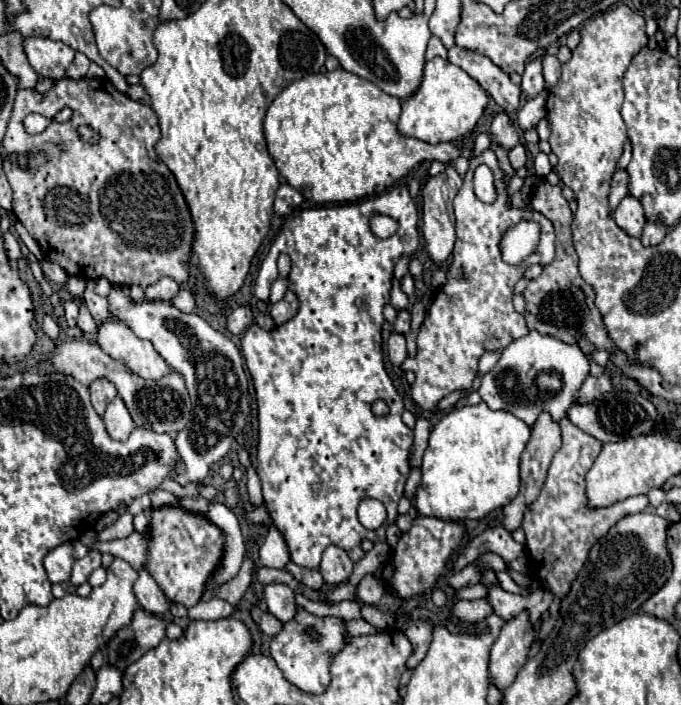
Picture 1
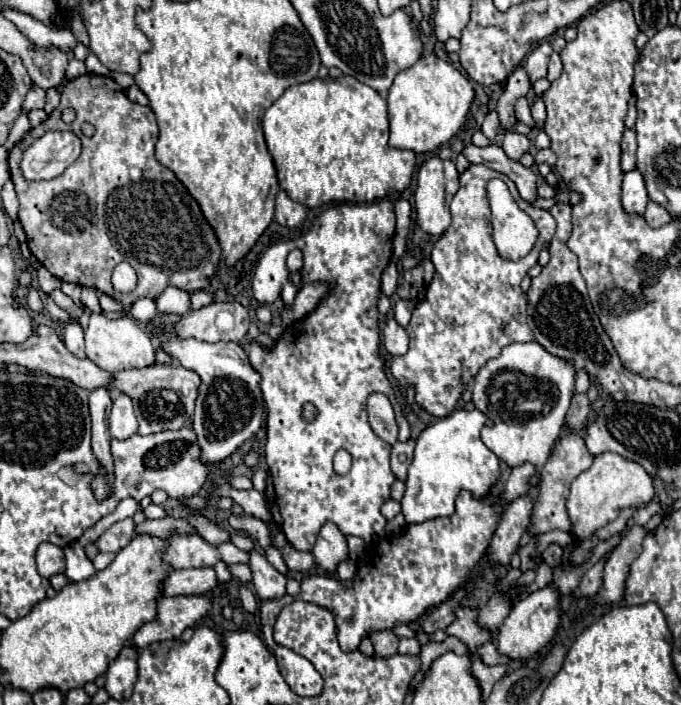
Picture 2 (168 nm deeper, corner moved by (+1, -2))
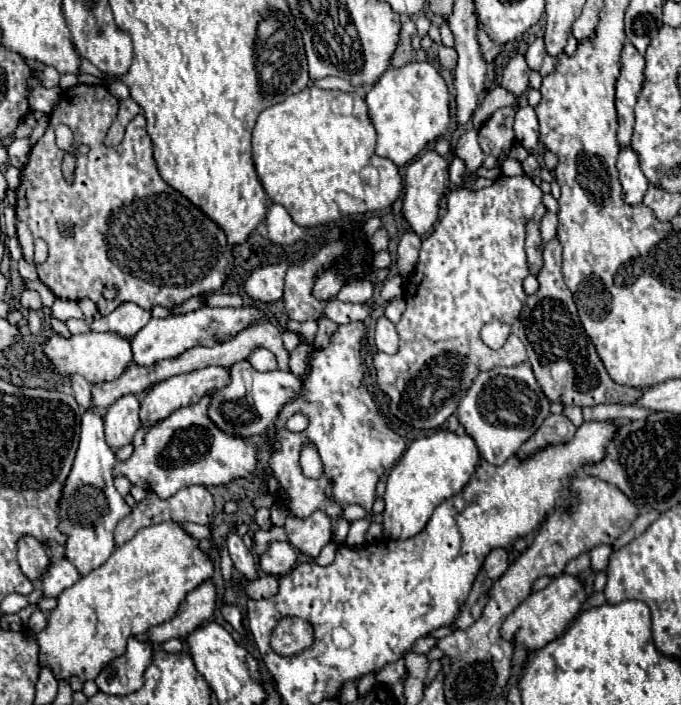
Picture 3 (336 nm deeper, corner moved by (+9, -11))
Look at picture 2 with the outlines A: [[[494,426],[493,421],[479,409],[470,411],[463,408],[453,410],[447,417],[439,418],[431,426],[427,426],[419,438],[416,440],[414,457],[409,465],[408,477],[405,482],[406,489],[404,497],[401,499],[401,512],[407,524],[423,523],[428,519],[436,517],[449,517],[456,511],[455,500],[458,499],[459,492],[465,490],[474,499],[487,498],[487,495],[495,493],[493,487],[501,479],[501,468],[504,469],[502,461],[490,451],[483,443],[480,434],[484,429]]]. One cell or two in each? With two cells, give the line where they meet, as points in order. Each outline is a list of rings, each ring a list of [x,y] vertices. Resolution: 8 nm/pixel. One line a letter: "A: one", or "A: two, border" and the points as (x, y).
A: one

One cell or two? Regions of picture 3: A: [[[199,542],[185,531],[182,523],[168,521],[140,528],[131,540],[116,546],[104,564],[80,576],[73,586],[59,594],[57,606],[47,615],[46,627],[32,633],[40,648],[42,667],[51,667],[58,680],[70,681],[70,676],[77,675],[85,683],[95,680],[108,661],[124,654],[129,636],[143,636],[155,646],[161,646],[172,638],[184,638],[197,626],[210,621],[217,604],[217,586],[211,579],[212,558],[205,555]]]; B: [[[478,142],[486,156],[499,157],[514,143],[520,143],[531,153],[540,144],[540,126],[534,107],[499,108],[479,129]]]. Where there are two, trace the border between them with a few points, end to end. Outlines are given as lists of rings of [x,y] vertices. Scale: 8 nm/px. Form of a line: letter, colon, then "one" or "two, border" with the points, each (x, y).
A: two, border (210, 579), (199, 583), (180, 602), (176, 614), (171, 619), (151, 627), (144, 636)
B: two, border (518, 108), (513, 118), (513, 131), (516, 142)

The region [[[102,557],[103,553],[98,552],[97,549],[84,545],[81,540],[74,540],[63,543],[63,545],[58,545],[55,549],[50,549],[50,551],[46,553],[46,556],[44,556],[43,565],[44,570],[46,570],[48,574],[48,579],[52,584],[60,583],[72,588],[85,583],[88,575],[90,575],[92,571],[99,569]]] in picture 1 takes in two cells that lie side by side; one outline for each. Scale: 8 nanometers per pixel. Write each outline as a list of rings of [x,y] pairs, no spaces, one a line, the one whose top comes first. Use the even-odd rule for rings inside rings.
[[[74,540],[50,549],[43,560],[44,570],[50,582],[68,585],[75,562],[84,557],[90,548],[91,546],[84,545],[81,540]]]
[[[91,547],[90,551],[84,557],[81,557],[80,560],[75,562],[68,587],[72,588],[85,583],[88,575],[101,566],[102,557],[103,553]]]

